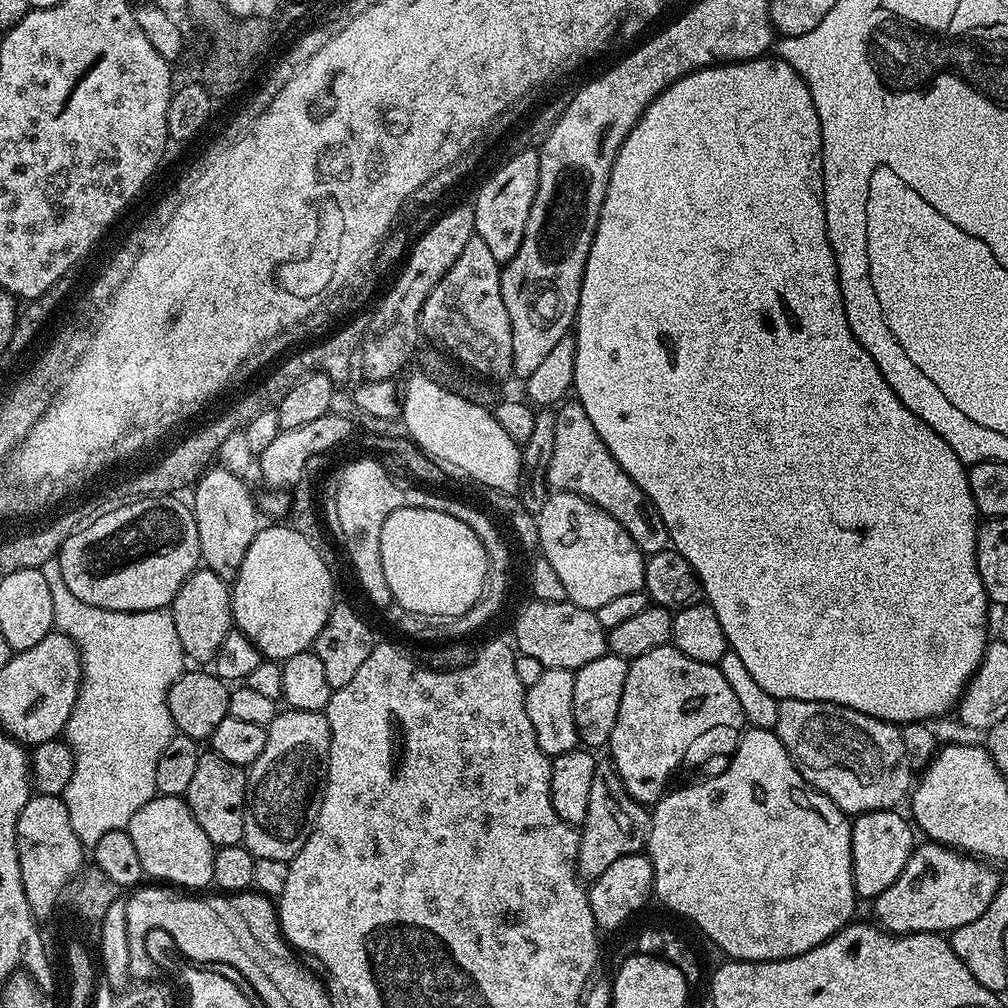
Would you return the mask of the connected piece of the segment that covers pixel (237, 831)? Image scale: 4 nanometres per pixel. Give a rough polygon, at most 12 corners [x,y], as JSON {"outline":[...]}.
{"outline":[[201,755],[188,809],[216,847],[244,838],[245,769]]}

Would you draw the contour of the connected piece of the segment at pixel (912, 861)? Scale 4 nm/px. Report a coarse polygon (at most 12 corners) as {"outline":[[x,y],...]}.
{"outline":[[913,847],[874,897],[885,932],[950,934],[1002,877],[948,848]]}

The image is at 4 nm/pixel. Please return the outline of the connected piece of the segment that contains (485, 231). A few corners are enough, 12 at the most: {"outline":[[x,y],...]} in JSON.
{"outline":[[535,147],[507,157],[474,201],[475,235],[505,265],[538,194]]}

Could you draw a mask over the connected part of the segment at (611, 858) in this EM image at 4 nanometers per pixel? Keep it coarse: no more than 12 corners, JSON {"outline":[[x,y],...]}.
{"outline":[[597,763],[576,871],[597,880],[640,852],[650,812]]}

